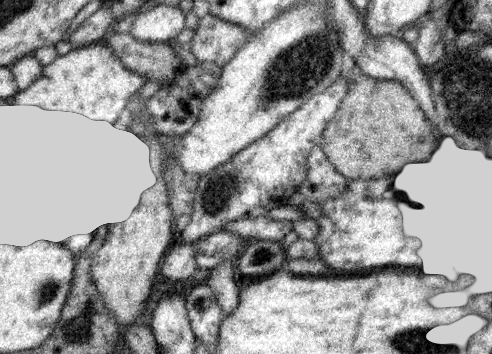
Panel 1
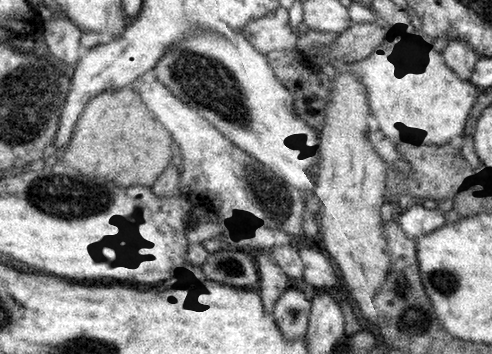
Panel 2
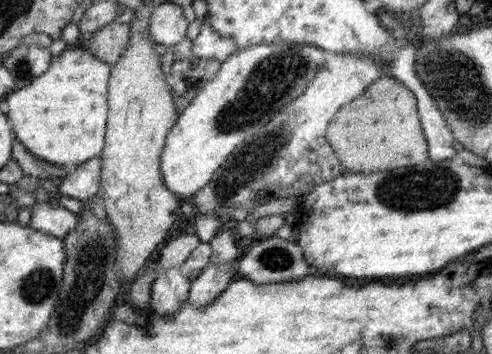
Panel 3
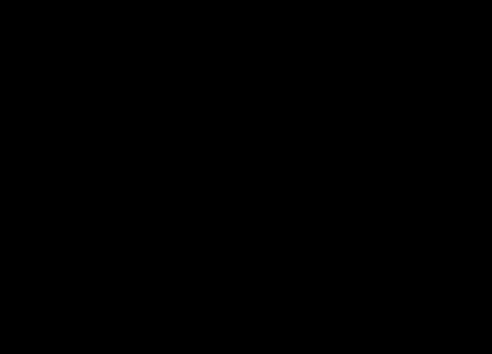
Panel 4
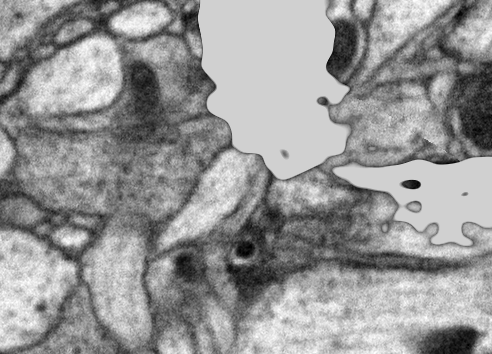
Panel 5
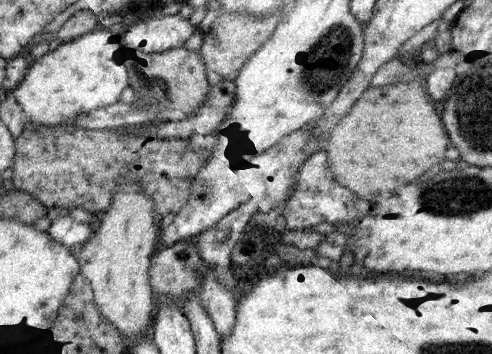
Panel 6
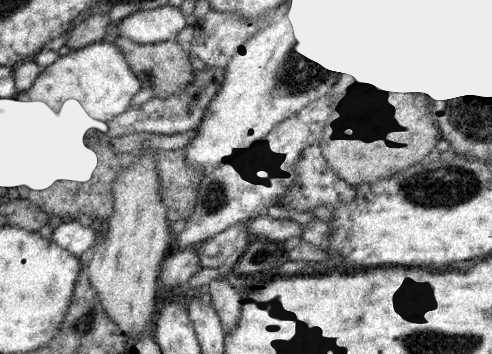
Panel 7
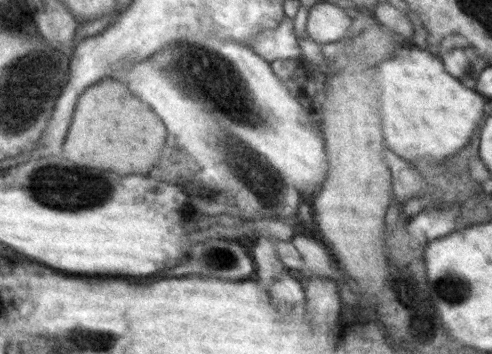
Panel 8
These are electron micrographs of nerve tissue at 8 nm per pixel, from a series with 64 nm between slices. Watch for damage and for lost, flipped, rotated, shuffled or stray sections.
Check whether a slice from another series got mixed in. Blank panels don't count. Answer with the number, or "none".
none

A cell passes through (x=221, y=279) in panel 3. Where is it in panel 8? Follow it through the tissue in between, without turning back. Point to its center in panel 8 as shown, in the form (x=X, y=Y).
(x=290, y=297)

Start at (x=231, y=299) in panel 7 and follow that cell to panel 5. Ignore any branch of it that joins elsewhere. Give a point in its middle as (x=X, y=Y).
(x=212, y=315)

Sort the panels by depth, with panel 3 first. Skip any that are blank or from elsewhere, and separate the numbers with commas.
3, 8, 2, 1, 7, 6, 5

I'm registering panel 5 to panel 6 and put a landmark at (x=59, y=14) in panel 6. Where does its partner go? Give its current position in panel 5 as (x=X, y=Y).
(x=56, y=17)

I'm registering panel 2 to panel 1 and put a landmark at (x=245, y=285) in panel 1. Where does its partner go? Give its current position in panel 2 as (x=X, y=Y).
(x=251, y=294)

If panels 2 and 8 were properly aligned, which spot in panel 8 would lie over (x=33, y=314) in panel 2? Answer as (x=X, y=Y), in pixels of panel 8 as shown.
(x=28, y=305)

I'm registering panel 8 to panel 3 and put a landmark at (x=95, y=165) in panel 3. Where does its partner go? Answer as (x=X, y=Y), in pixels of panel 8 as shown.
(x=396, y=165)

